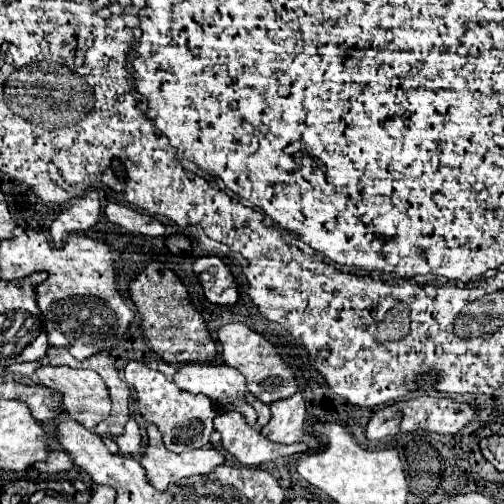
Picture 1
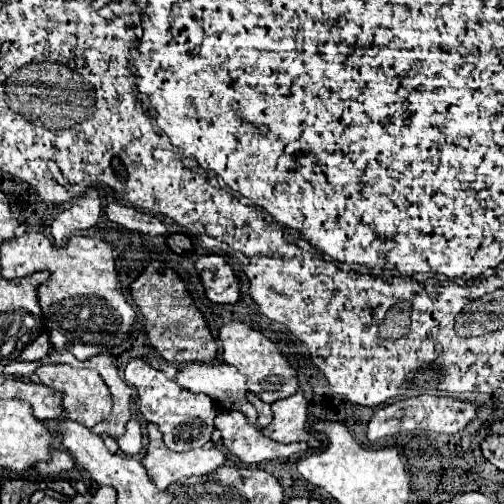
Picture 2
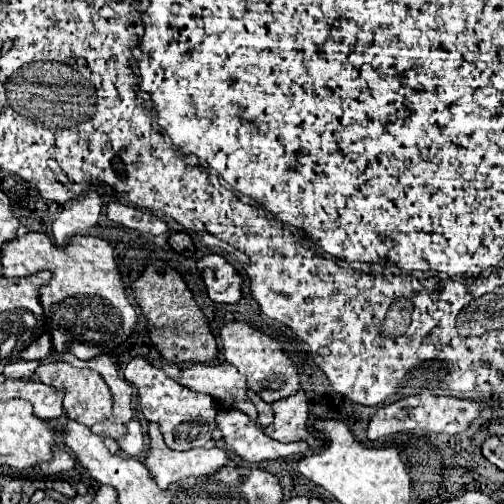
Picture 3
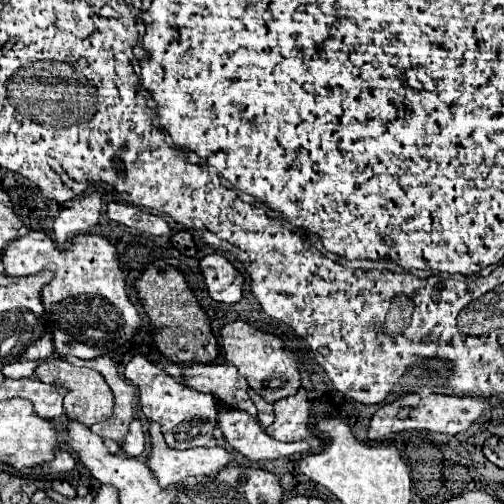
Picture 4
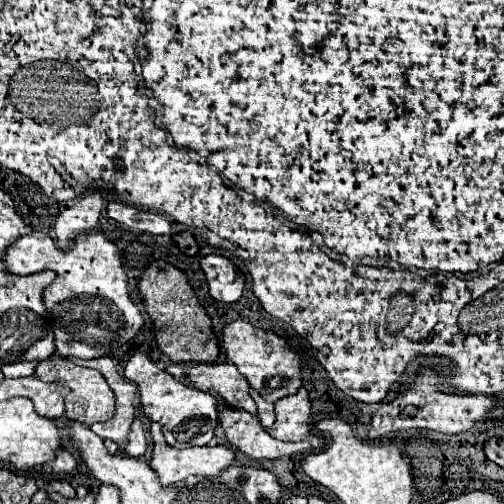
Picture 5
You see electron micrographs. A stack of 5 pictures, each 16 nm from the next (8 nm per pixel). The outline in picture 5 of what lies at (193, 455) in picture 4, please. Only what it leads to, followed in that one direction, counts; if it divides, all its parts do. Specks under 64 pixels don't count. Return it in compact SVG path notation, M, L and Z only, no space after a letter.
M158 422L150 424L150 434L152 434L152 456L148 460L148 466L158 474L160 484L168 486L174 482L180 482L188 476L218 476L224 468L228 468L234 462L234 450L226 446L198 446L198 448L188 448L188 450L178 450L166 444L162 426Z

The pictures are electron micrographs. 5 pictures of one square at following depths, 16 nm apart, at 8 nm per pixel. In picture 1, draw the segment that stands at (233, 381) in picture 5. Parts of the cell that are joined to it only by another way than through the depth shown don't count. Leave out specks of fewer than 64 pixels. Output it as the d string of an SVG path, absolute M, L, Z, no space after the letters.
M184 364L184 366L180 366L176 370L174 384L180 386L180 390L208 396L212 406L218 412L228 412L228 410L240 412L244 416L244 420L248 420L248 424L256 426L256 410L252 410L252 406L244 400L246 380L244 380L244 376L236 368L230 368L226 364L220 364L220 366L214 366L214 364Z

